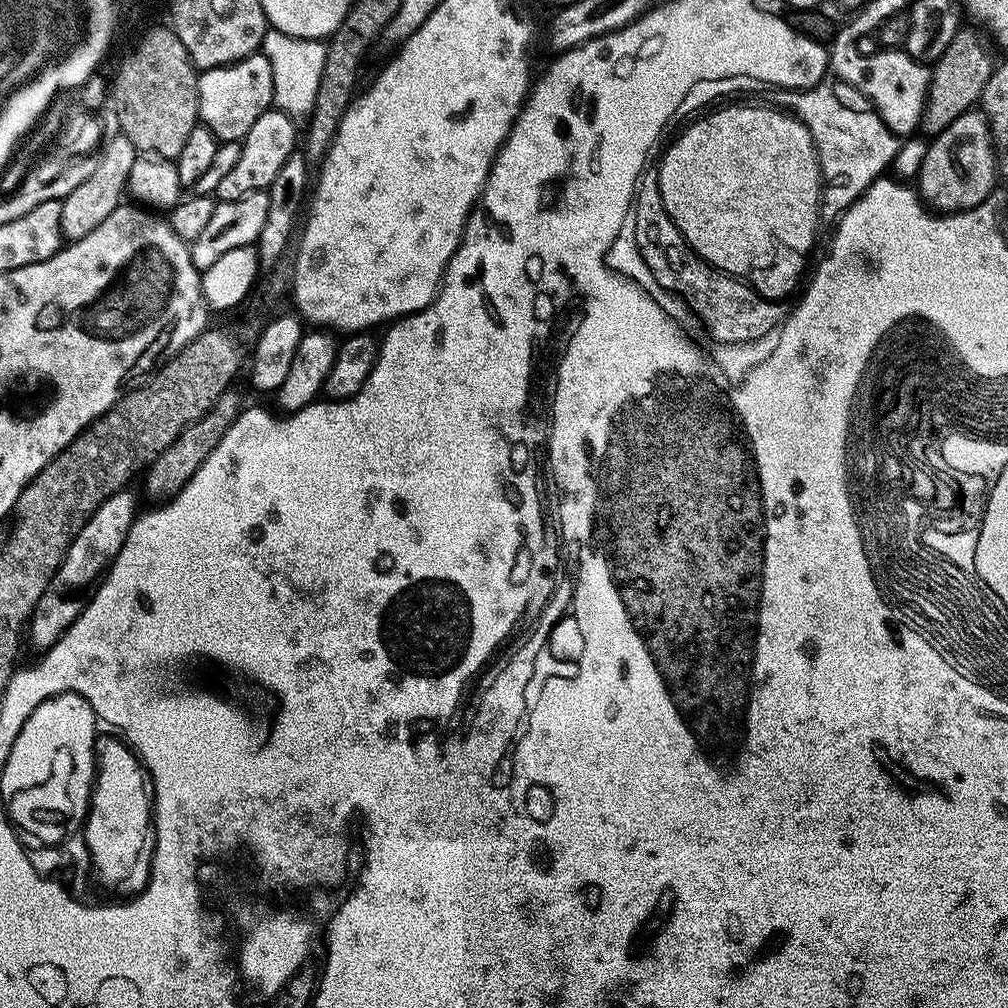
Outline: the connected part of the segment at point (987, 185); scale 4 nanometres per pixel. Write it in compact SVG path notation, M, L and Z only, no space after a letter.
M951 130L935 137L920 164L920 199L931 211L946 216L969 212L997 195L1000 166L996 163L996 145L980 132Z

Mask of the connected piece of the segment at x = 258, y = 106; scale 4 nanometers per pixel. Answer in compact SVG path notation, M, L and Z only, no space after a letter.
M262 54L248 56L226 68L215 68L200 78L200 118L203 127L216 135L221 144L241 143L254 122L270 111L274 104L274 70Z

